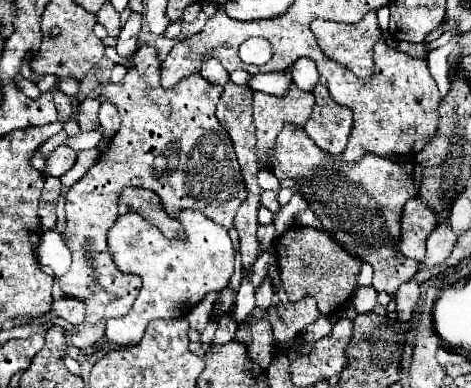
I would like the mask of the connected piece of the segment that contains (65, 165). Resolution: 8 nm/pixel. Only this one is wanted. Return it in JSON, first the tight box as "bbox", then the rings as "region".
{"bbox":[44,144,76,178],"region":[[[62,144],[48,156],[48,166],[44,170],[44,176],[60,178],[74,166],[74,162],[76,162],[76,152],[70,146]]]}

